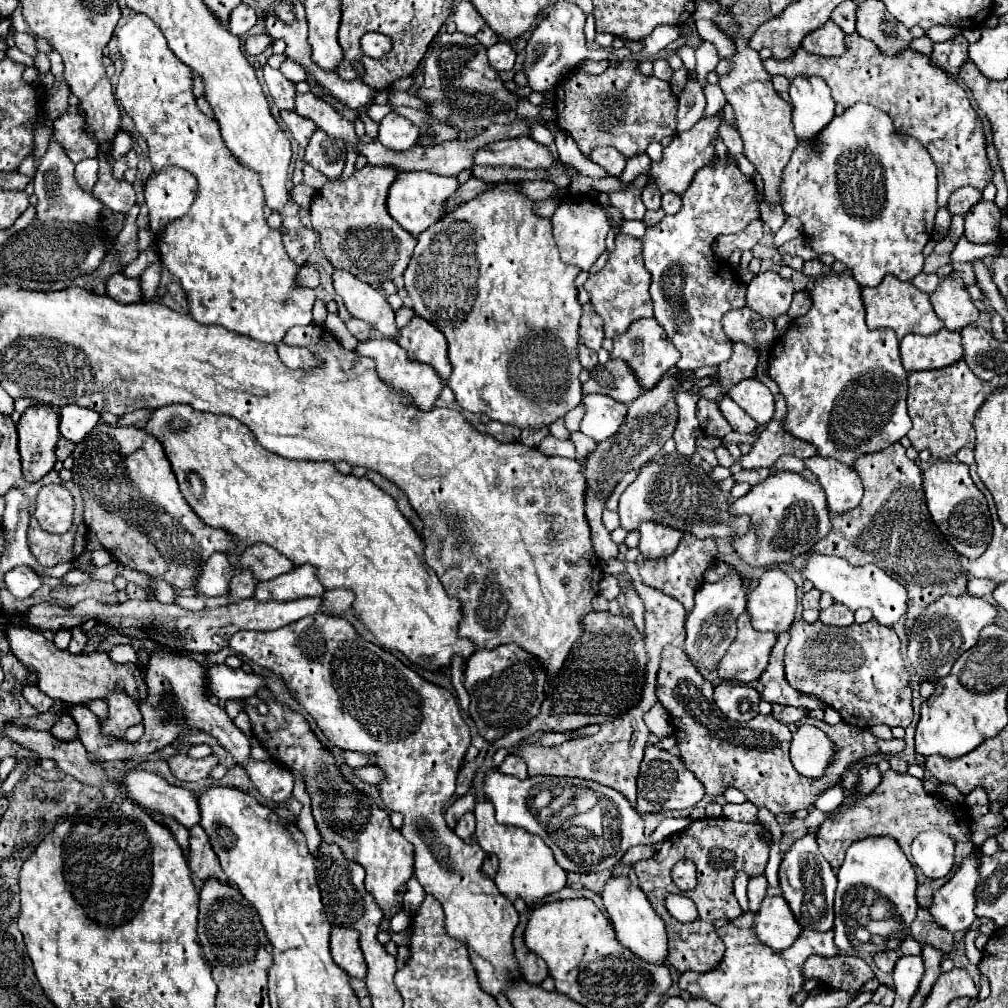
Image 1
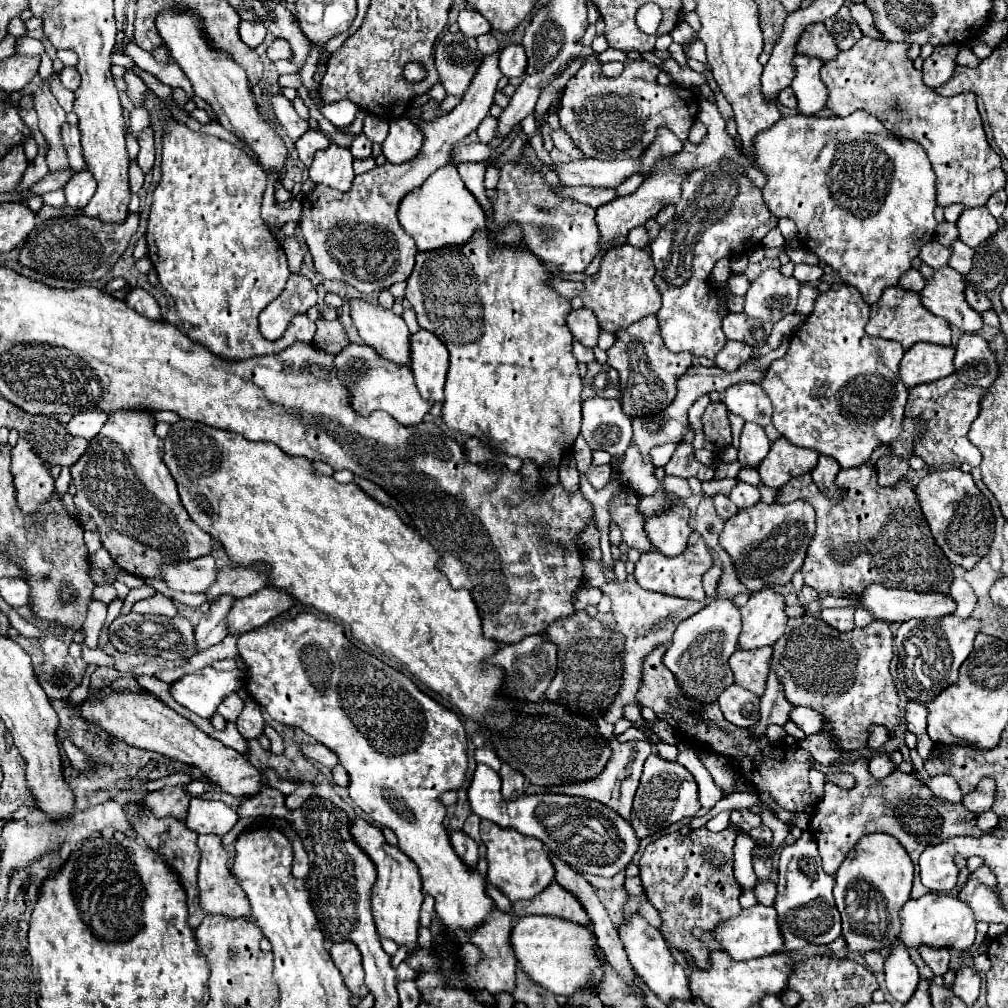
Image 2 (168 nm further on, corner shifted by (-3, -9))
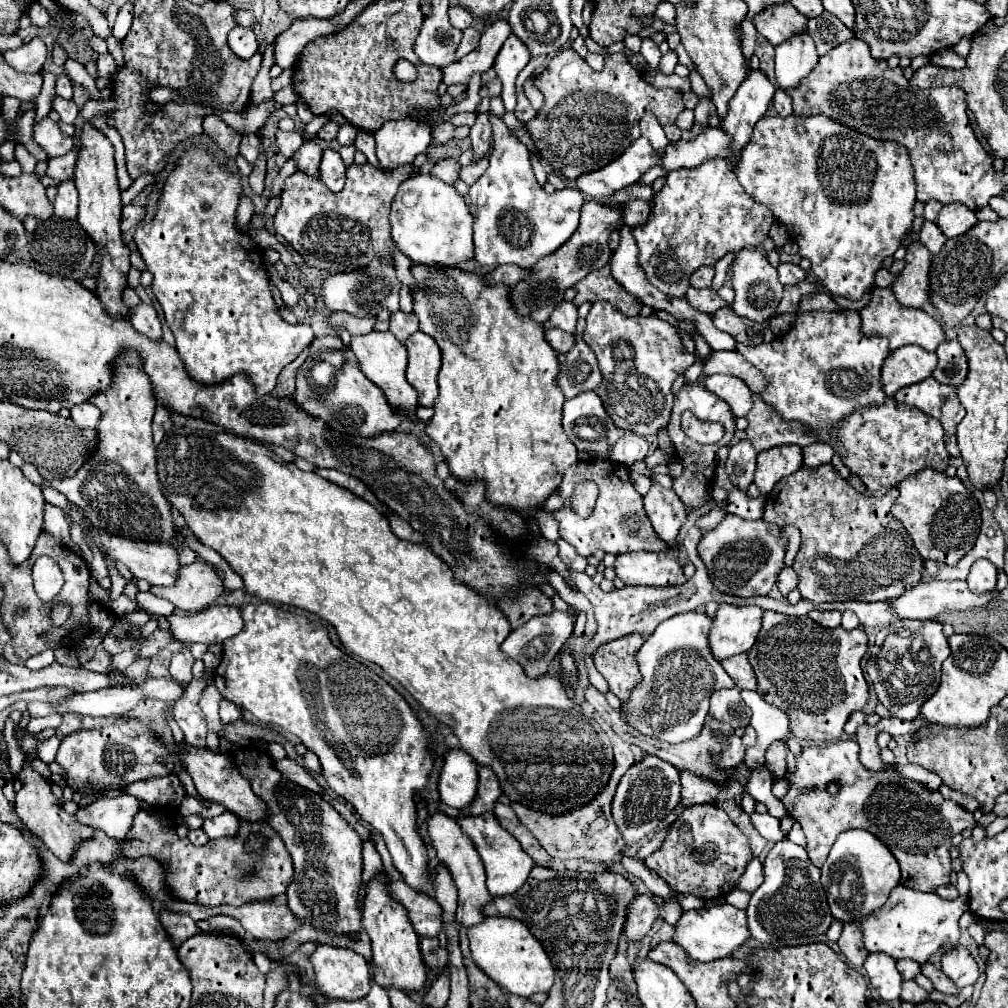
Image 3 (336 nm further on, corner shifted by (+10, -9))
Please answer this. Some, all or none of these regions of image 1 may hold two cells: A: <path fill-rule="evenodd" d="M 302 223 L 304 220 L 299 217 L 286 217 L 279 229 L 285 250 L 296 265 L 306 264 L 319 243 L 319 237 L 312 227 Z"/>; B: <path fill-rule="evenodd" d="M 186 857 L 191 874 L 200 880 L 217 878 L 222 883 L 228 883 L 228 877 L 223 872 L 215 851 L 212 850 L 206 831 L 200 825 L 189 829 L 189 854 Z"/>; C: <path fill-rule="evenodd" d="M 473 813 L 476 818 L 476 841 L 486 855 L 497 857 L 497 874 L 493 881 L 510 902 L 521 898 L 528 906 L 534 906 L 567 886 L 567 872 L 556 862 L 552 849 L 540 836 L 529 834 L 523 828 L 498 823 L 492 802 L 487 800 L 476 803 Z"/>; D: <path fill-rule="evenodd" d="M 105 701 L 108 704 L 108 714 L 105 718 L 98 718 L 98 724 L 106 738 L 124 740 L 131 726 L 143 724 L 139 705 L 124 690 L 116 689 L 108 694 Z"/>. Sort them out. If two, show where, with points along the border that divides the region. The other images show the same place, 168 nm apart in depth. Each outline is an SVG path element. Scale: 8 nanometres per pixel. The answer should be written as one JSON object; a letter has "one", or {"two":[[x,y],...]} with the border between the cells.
{"A":"one","B":"one","C":"one","D":"one"}

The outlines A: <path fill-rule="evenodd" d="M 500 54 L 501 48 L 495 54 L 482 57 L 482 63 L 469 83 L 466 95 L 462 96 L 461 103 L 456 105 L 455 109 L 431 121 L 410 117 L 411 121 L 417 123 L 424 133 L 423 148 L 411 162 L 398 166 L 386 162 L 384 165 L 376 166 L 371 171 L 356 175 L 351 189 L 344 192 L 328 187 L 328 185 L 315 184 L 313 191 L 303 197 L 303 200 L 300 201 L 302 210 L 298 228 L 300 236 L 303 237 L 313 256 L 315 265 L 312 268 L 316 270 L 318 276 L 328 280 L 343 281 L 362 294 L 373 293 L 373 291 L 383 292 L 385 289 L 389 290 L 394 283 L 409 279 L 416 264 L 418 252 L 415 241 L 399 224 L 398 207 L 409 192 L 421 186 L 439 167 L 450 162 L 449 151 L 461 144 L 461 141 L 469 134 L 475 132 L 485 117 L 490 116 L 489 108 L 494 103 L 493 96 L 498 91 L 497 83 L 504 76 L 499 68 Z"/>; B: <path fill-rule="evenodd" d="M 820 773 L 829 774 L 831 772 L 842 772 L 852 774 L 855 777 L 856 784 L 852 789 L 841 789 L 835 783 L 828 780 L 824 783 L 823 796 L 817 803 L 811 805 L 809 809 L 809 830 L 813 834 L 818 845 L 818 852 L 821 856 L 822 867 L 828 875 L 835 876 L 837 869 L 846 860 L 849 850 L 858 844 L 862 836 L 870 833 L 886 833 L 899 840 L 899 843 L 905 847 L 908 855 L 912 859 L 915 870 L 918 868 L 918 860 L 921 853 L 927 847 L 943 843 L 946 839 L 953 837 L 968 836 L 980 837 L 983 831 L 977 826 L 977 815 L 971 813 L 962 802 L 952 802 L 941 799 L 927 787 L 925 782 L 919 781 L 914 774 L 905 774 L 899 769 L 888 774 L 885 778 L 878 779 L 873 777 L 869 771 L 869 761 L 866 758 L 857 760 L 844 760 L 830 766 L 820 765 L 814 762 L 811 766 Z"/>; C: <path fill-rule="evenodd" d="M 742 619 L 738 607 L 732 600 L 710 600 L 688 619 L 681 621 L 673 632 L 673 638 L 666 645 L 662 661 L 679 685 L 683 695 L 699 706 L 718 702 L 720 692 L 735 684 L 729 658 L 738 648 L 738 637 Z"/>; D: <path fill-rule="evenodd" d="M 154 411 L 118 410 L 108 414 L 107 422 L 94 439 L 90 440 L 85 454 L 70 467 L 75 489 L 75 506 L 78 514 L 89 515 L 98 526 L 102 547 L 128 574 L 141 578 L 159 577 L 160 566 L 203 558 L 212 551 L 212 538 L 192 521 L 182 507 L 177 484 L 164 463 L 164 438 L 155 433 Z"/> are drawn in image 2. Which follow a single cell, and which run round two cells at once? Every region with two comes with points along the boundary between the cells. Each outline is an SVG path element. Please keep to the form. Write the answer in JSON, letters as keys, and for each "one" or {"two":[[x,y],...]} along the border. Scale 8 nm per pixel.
{"A":"one","B":"one","C":"one","D":"one"}

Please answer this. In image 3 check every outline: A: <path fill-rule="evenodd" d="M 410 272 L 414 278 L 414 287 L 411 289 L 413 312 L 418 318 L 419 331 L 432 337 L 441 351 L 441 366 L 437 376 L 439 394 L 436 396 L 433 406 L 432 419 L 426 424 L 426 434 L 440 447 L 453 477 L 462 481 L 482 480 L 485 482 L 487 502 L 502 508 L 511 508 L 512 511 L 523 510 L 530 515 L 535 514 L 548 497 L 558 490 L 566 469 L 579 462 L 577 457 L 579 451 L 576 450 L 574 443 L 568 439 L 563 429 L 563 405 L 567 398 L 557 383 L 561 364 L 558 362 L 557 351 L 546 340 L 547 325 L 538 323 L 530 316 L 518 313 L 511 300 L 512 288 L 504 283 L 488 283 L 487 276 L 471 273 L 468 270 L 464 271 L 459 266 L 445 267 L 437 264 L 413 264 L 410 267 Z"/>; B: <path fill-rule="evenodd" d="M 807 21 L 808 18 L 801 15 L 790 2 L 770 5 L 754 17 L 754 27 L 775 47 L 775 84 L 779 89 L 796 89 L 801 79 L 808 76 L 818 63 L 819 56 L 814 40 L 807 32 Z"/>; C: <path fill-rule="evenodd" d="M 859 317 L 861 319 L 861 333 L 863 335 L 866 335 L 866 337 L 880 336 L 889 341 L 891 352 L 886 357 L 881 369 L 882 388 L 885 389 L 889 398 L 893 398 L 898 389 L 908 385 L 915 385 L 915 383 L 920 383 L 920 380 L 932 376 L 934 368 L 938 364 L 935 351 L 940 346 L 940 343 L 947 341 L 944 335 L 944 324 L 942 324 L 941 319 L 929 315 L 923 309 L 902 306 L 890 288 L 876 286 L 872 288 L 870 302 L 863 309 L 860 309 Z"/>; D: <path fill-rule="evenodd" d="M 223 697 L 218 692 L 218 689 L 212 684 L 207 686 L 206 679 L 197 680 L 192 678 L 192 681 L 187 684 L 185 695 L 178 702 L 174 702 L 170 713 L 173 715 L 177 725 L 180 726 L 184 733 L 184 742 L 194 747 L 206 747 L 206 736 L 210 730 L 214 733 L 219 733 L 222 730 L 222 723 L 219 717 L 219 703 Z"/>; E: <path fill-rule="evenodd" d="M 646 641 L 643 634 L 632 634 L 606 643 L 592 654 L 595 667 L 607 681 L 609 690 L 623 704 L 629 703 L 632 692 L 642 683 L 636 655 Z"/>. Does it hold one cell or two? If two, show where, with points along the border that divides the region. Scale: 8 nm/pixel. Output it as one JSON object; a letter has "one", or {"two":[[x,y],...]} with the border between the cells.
{"A":"one","B":{"two":[[806,32],[794,34],[775,47]]},"C":{"two":[[891,351],[904,344],[911,343],[934,352]]},"D":{"two":[[207,686],[200,695],[198,706],[209,729]]},"E":"one"}

